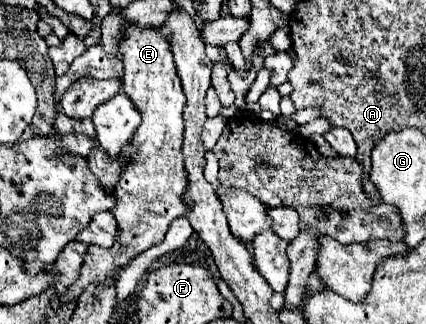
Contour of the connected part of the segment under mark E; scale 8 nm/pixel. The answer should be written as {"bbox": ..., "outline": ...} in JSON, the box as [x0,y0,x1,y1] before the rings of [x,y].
{"bbox":[59,26,188,306],"outline":[[[130,26],[126,30],[126,38],[120,42],[120,50],[124,54],[124,94],[140,112],[142,122],[130,140],[132,148],[126,168],[114,186],[116,206],[110,212],[118,222],[118,236],[108,250],[100,246],[88,248],[80,278],[59,298],[62,306],[78,300],[88,284],[98,282],[104,286],[118,274],[118,270],[126,268],[134,256],[142,254],[154,244],[160,244],[168,232],[170,222],[174,218],[182,218],[188,212],[188,206],[182,200],[184,192],[188,190],[182,158],[182,110],[186,106],[186,96],[172,62],[170,44],[158,30],[142,30],[138,26]]]}

